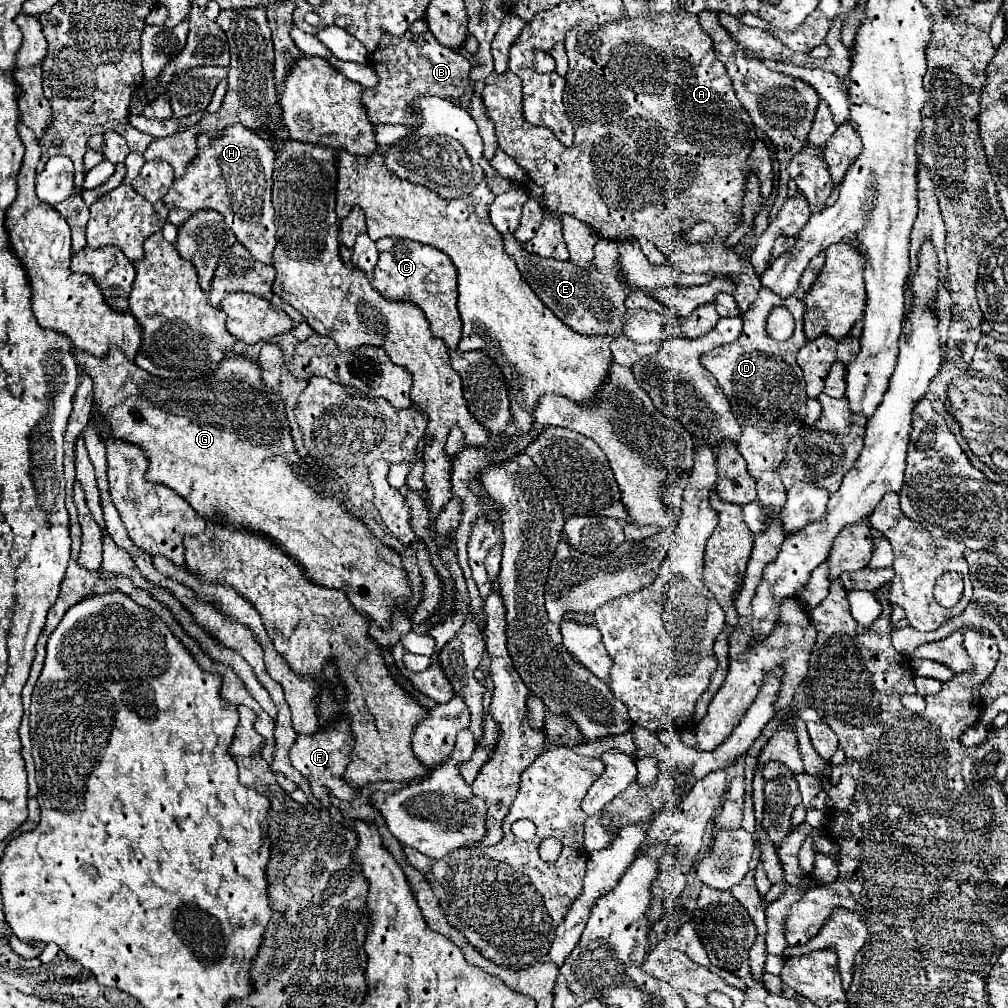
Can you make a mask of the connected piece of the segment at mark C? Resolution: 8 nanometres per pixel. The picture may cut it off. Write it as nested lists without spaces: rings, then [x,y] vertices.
[[[380,239],[376,241],[376,249],[380,253],[380,259],[374,269],[374,279],[372,287],[386,299],[390,301],[410,301],[418,307],[422,307],[432,335],[442,339],[450,351],[456,349],[460,331],[462,331],[462,321],[458,315],[456,299],[456,271],[442,251],[434,247],[420,245],[416,241],[404,241],[404,239]]]

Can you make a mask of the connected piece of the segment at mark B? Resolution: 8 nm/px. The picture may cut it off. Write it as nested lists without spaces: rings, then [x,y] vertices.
[[[427,30],[424,33],[414,34],[410,31],[400,37],[384,35],[372,53],[374,71],[378,73],[380,81],[378,87],[372,87],[370,91],[364,91],[362,105],[366,107],[368,119],[372,123],[406,123],[406,115],[410,113],[408,103],[410,99],[416,99],[418,93],[426,95],[438,95],[438,97],[454,97],[462,99],[468,91],[470,79],[470,61],[462,57],[458,51],[452,51],[448,47],[442,47],[434,35]]]

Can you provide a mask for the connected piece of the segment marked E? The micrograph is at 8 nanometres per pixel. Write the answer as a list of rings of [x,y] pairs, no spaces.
[[[512,235],[504,237],[504,251],[516,261],[518,271],[532,287],[532,291],[540,297],[540,301],[570,329],[582,335],[620,335],[624,301],[628,293],[638,287],[632,287],[620,273],[616,241],[602,239],[602,245],[598,245],[597,257],[594,260],[598,273],[594,275],[582,273],[572,261],[562,263],[556,259],[542,259],[540,255],[532,255],[524,251]]]

